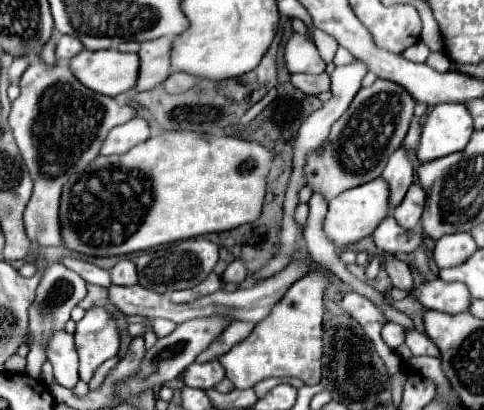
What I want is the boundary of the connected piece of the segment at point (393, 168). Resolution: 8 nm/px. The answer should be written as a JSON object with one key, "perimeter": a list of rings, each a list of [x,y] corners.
{"perimeter":[[[401,145],[399,151],[395,151],[381,175],[387,183],[389,183],[389,189],[391,189],[391,207],[397,207],[407,189],[413,185],[415,181],[415,171],[413,171],[413,163],[409,157],[407,157],[407,149]]]}

